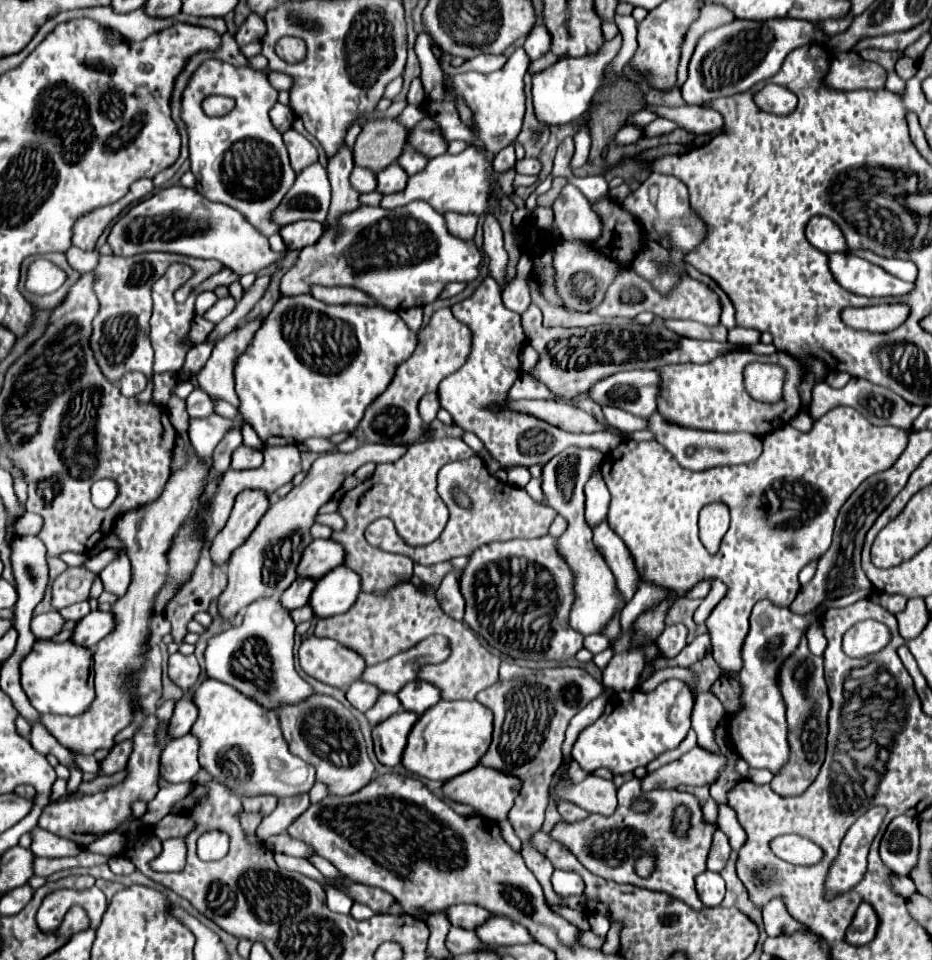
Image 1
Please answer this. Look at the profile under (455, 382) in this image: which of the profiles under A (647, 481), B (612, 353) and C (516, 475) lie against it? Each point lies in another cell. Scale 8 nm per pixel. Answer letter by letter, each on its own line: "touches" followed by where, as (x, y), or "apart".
A: touches (614, 448)
B: touches (522, 329)
C: touches (517, 464)

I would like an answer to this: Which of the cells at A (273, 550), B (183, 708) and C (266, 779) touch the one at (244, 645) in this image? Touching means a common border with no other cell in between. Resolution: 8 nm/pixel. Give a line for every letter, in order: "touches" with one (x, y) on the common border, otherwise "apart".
A: touches (260, 599)
B: apart
C: touches (243, 694)

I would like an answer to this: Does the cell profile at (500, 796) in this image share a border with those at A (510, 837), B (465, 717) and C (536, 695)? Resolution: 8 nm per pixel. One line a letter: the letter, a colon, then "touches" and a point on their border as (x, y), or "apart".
A: touches (503, 825)
B: touches (460, 774)
C: touches (508, 775)

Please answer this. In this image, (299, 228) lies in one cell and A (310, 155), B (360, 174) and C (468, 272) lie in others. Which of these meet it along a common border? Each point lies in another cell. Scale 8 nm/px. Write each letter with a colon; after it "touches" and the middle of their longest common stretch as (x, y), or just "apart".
A: apart
B: apart
C: touches (313, 243)

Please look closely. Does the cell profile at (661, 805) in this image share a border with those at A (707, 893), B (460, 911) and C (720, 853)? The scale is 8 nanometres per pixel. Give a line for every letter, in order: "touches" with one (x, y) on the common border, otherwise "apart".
A: touches (696, 890)
B: apart
C: touches (708, 850)

